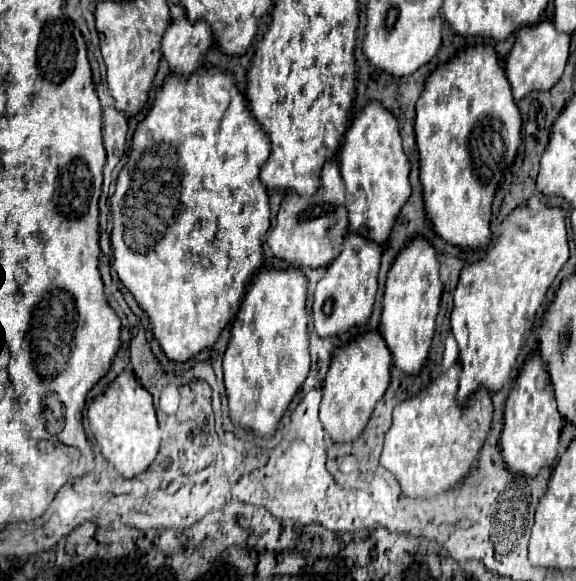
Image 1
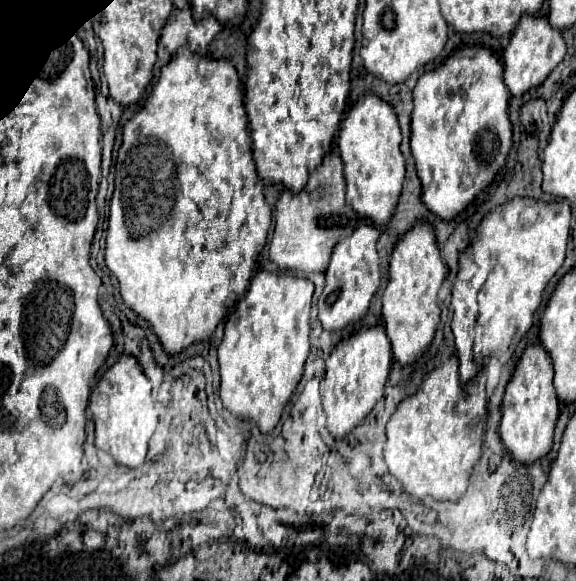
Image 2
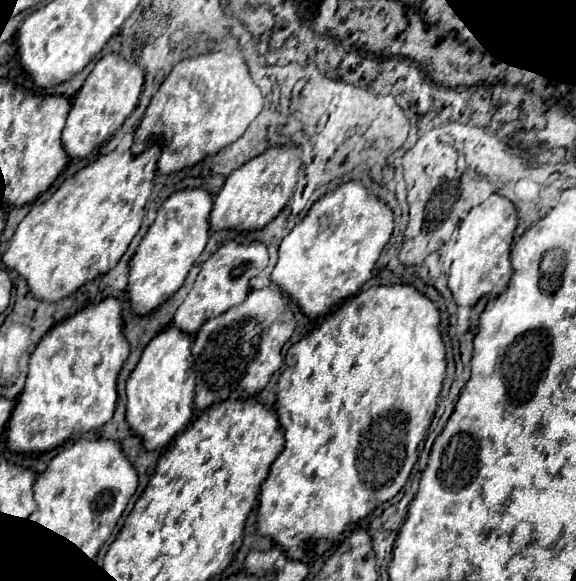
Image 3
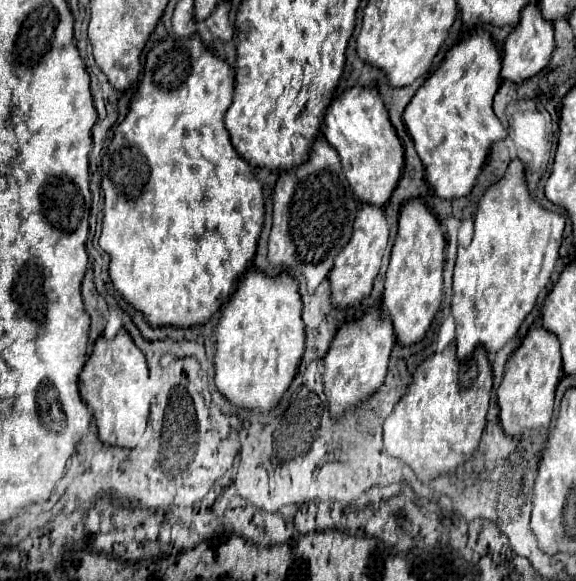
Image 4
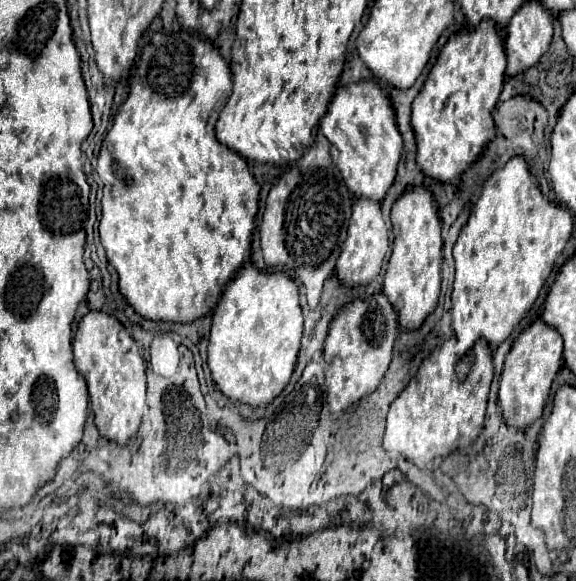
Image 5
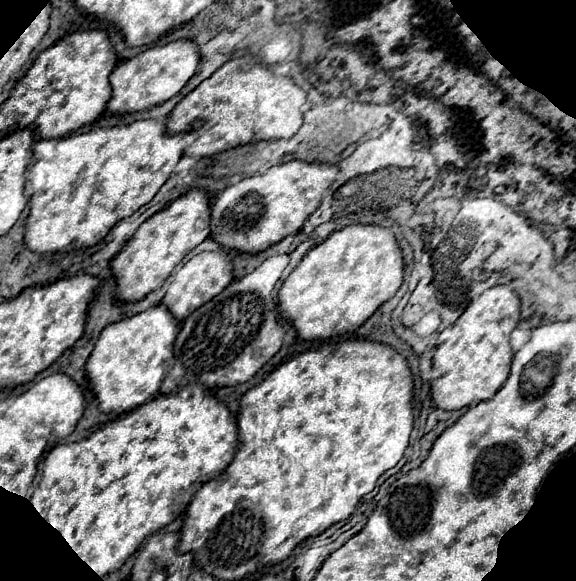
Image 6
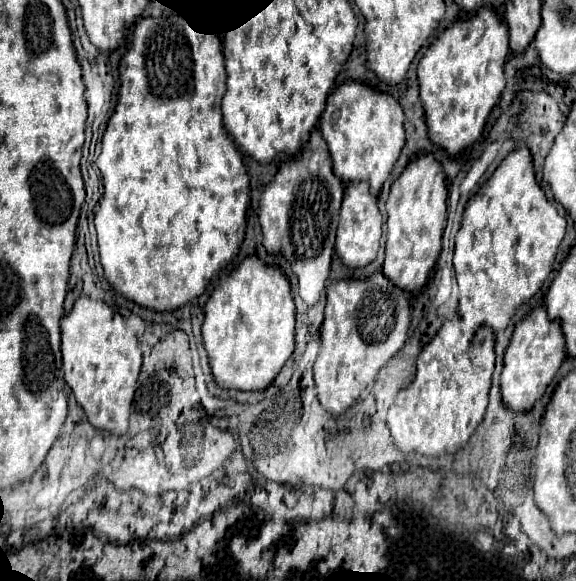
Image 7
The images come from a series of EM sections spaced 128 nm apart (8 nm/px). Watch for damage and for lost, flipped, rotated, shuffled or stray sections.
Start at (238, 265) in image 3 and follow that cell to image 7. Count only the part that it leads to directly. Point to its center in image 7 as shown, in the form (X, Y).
(358, 239)

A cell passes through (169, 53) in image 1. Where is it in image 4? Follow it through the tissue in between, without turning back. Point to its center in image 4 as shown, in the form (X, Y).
(183, 20)

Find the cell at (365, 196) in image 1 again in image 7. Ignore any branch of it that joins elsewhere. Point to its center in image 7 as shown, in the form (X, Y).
(364, 128)

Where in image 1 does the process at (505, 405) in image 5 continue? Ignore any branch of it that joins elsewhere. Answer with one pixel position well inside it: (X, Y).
(532, 433)

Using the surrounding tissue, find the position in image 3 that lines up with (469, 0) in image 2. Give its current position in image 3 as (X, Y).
(11, 492)

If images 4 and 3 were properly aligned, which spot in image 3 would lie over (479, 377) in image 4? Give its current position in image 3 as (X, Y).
(143, 139)

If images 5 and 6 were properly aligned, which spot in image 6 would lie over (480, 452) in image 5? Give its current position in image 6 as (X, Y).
(245, 43)

